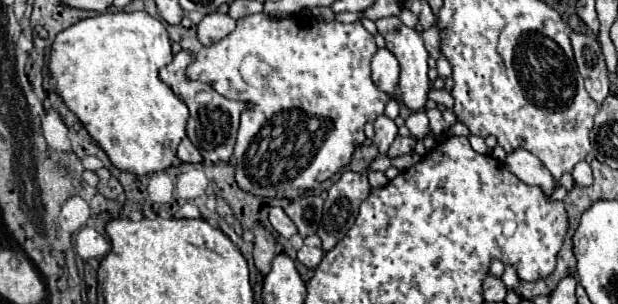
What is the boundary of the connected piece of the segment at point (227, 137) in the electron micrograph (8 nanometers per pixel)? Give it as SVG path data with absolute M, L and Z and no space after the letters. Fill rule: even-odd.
M179 51L169 65L165 65L159 71L161 81L171 87L171 91L189 107L189 119L187 119L187 137L195 147L199 147L199 153L203 159L209 159L213 163L217 161L229 161L233 157L233 147L237 139L237 129L239 129L239 113L245 109L241 101L231 101L223 95L219 95L213 87L201 83L201 81L191 81L185 77L185 69L191 63L191 53L189 51Z

